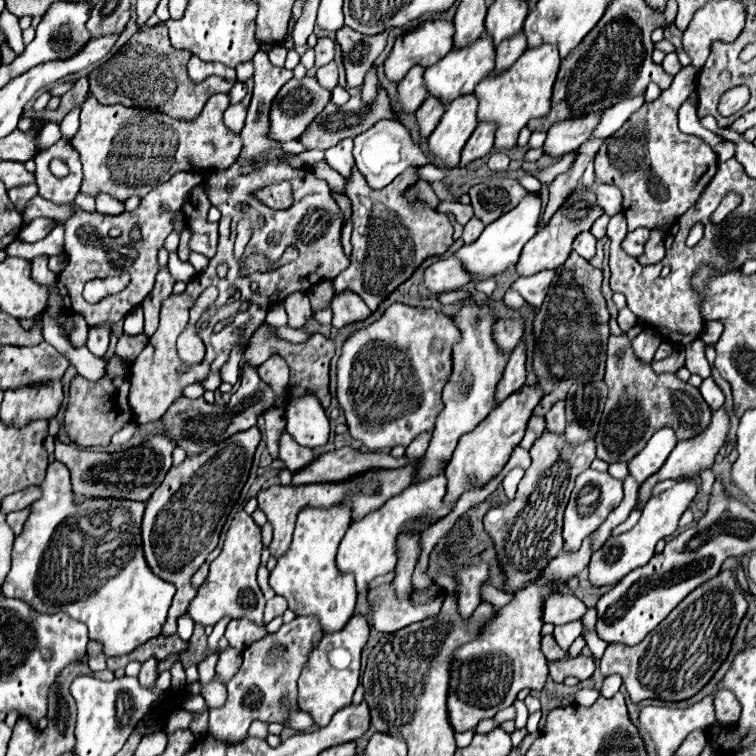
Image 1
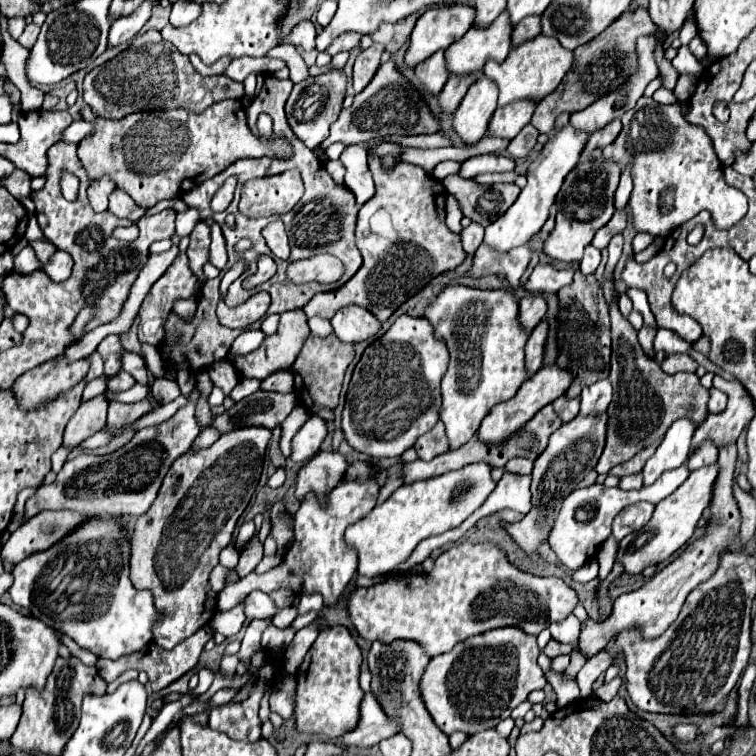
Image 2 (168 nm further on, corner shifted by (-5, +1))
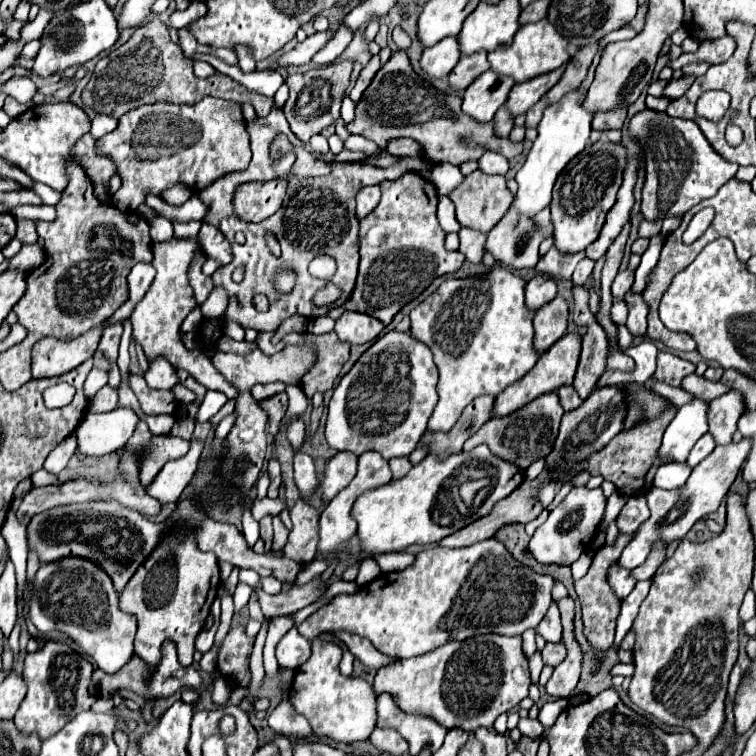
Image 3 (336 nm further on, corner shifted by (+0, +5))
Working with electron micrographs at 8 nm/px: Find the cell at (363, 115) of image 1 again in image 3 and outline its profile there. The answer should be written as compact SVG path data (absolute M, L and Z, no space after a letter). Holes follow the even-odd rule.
M398 51L392 53L390 61L372 79L356 105L354 121L346 125L346 129L374 141L380 149L386 149L390 139L410 137L420 145L422 157L430 163L460 165L464 161L480 159L486 151L496 151L506 159L514 159L522 153L522 143L512 143L508 137L498 137L494 133L494 123L480 125L478 121L472 121L472 117L462 113L460 105L462 99L458 95L438 91L430 81L422 79L412 69L408 53Z

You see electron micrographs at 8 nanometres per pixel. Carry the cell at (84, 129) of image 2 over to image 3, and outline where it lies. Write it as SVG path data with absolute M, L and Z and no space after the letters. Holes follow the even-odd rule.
M96 115L96 117L92 119L90 135L92 135L94 139L100 139L102 135L114 131L116 125L118 125L118 119L116 119L116 117L112 117L112 115Z

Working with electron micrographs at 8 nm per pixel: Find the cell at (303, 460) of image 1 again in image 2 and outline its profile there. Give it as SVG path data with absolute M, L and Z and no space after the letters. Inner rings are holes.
M319 451L297 471L297 481L295 481L297 499L301 499L309 491L315 491L319 495L329 493L341 481L347 465L349 463L341 453Z

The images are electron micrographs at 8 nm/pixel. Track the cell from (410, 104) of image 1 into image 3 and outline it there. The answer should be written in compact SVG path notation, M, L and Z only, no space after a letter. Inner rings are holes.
M446 37L436 45L424 49L420 65L432 77L446 77L458 63L458 59L460 59L460 47L456 45L456 37Z

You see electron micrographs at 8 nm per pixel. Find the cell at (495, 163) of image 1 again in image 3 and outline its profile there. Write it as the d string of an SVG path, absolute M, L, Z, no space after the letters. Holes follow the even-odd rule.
M486 151L484 157L478 159L478 163L480 163L480 171L486 175L506 175L508 173L508 161L500 153Z

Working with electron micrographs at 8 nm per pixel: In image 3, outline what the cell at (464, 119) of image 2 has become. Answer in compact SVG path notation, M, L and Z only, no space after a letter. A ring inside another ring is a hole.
M488 69L464 91L462 111L480 123L492 121L500 105L506 103L514 83L516 81L512 81L512 77L498 75Z

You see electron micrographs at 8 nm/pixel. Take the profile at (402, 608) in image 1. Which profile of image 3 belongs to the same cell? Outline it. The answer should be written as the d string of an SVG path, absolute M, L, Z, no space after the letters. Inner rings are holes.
M498 539L478 541L462 549L430 547L420 551L404 571L382 573L358 593L338 595L298 629L306 639L312 639L312 633L316 637L330 629L344 629L366 637L392 659L410 659L448 641L464 641L474 635L522 635L546 615L552 603L552 585L550 575L538 575L518 563Z

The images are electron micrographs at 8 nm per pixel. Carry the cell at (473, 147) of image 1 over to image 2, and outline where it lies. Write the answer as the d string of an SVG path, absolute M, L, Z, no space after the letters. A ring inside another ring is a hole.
M515 101L513 105L497 107L489 121L487 135L513 139L531 121L533 111L535 111L535 103L531 101Z

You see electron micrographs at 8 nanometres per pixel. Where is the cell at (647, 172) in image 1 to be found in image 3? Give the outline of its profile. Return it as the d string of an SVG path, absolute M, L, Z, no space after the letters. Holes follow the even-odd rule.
M644 109L630 119L630 135L642 143L644 159L646 159L646 183L642 189L642 215L650 221L684 215L690 207L700 201L714 197L724 185L730 181L738 165L724 161L700 133L694 121L674 119L666 113L656 113Z

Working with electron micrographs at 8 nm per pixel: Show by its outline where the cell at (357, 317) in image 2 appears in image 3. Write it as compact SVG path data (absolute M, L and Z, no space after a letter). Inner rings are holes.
M346 311L336 321L334 331L340 341L350 343L350 345L362 345L362 343L374 341L384 331L384 323L380 323L378 319L364 315L364 313Z

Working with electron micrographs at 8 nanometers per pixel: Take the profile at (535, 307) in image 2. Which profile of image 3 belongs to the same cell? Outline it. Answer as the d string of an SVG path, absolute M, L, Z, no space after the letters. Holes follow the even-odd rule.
M536 275L526 285L526 305L536 311L556 297L556 281L546 275Z

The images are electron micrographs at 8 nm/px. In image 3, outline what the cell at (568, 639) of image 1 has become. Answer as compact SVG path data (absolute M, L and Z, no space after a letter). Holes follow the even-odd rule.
M552 603L548 613L544 615L544 619L540 621L540 625L536 627L536 633L544 637L544 641L548 643L558 643L562 639L562 623L560 623L560 611L558 607Z

